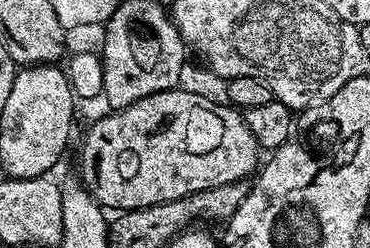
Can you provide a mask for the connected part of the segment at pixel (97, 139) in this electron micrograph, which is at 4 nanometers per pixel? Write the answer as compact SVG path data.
M182 90L152 93L132 105L111 110L106 113L110 115L96 120L87 129L82 148L78 151L77 174L82 186L89 189L90 196L101 207L111 212L114 210L114 213L139 211L157 203L200 193L204 189L216 189L216 185L241 183L259 170L260 148L245 118L225 102L217 103L206 95Z

